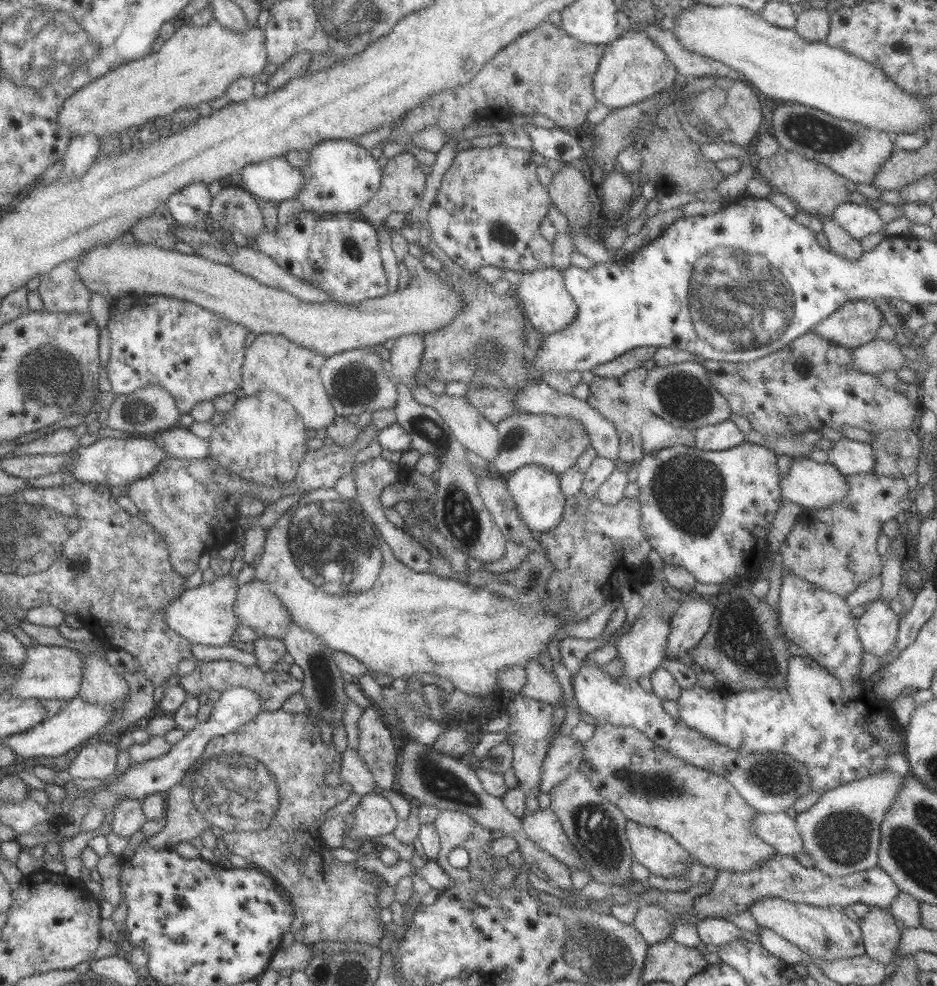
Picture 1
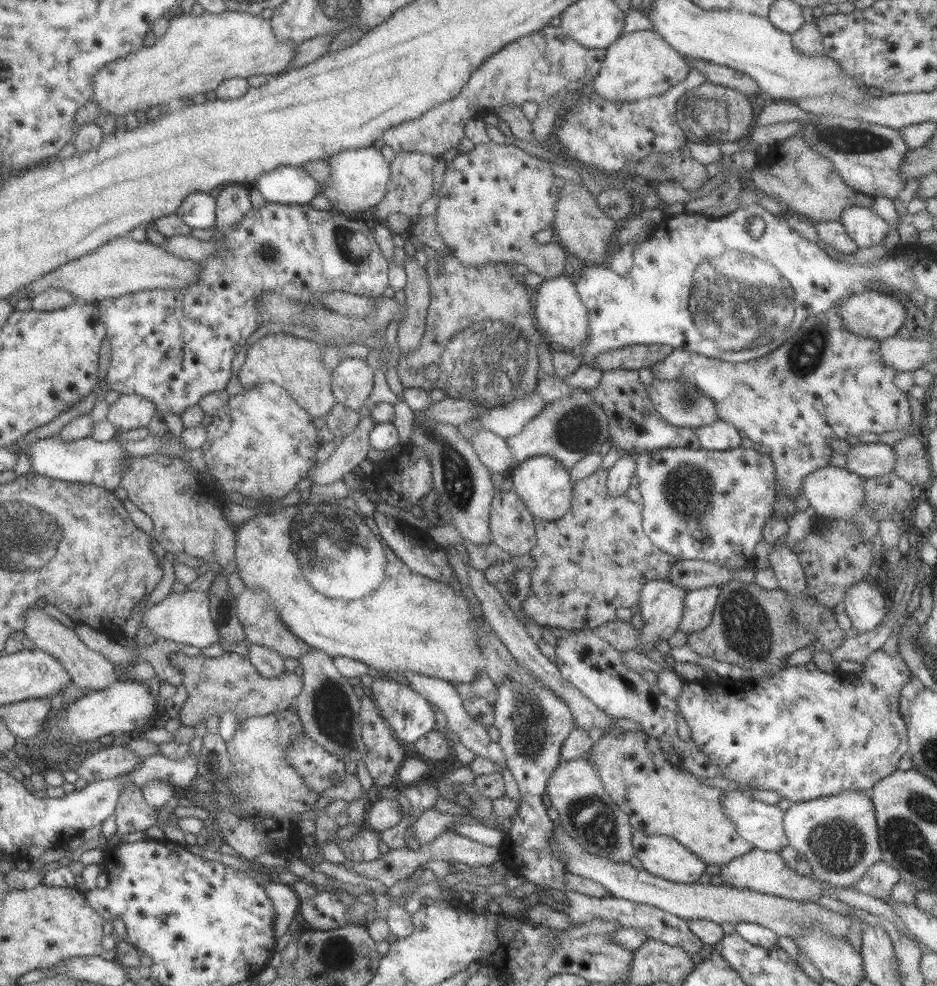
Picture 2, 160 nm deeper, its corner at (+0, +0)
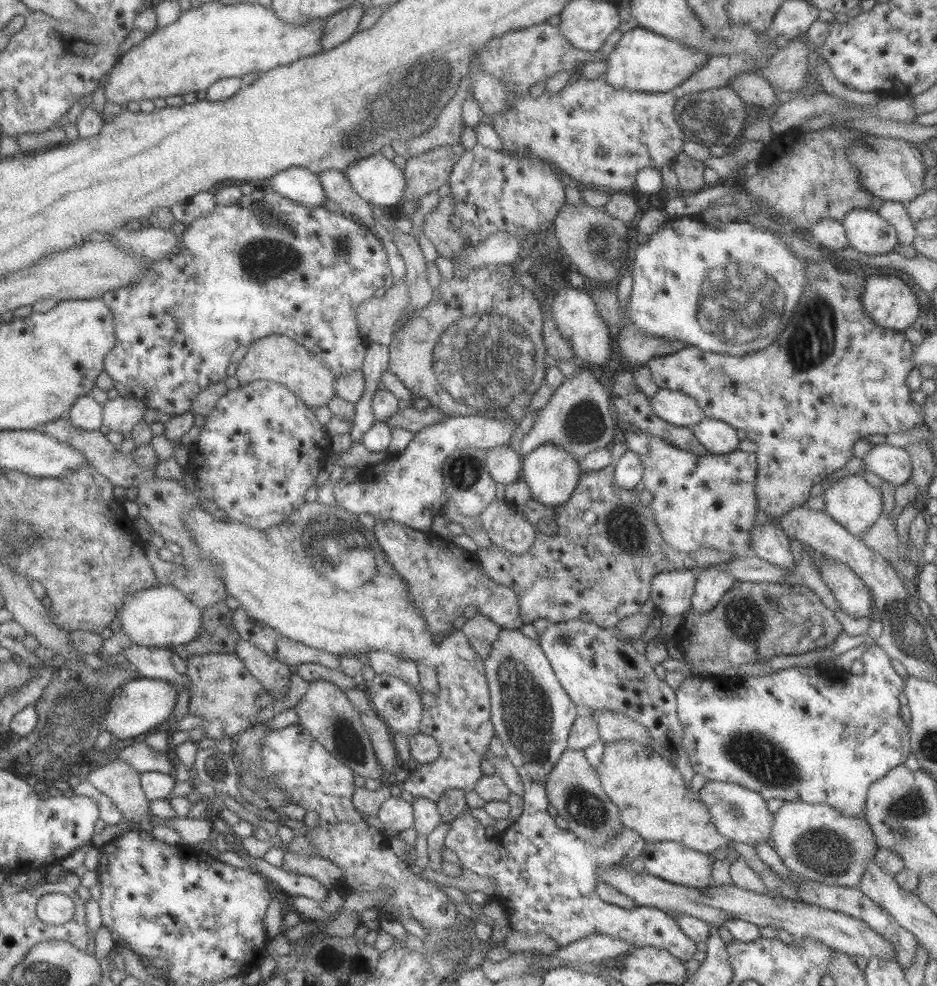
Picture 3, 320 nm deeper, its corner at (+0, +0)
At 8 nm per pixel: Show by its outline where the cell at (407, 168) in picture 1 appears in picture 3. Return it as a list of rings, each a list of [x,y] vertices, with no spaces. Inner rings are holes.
[[[460,143],[445,145],[405,161],[401,172],[406,185],[400,204],[413,202],[446,184],[451,167],[459,160],[463,151],[464,148]]]

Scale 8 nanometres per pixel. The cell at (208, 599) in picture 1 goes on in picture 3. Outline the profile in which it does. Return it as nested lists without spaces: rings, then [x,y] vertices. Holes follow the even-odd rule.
[[[156,585],[139,590],[125,597],[116,612],[120,622],[120,632],[138,646],[165,647],[191,642],[200,631],[201,610],[189,602],[175,587]]]

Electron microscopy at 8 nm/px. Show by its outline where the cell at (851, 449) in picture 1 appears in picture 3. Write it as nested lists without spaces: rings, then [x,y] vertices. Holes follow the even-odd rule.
[[[886,442],[873,444],[871,450],[861,460],[867,471],[893,485],[910,480],[912,468],[908,452],[904,448],[894,447]]]

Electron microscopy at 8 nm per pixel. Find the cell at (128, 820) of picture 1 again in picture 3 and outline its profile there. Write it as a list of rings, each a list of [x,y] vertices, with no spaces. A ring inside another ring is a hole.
[[[112,757],[112,759],[109,758],[108,764],[105,764],[103,766],[98,766],[98,768],[95,771],[92,771],[92,770],[87,771],[86,776],[87,776],[87,778],[85,779],[86,782],[88,782],[89,784],[91,784],[92,787],[97,789],[97,791],[99,791],[99,793],[101,793],[101,794],[105,795],[107,798],[111,799],[111,802],[116,806],[116,808],[119,810],[120,814],[122,815],[121,821],[129,820],[129,822],[133,822],[133,824],[137,824],[138,827],[134,827],[134,828],[139,828],[141,830],[147,831],[148,833],[150,832],[150,830],[152,828],[152,825],[150,824],[150,816],[153,814],[150,814],[148,800],[147,800],[147,798],[145,798],[145,796],[140,788],[140,773],[138,773],[130,764],[123,762],[121,759],[115,759],[114,757]]]

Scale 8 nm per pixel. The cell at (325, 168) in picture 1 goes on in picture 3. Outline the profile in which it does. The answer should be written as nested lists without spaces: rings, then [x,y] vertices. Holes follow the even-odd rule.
[[[380,152],[353,163],[343,174],[367,203],[384,209],[395,209],[400,205],[406,185],[403,172]]]

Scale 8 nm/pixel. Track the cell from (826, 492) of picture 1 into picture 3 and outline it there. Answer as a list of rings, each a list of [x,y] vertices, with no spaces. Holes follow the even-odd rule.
[[[860,474],[847,475],[837,479],[825,489],[823,496],[824,514],[827,514],[855,538],[859,538],[863,532],[867,532],[873,526],[883,508],[881,490],[869,485]]]

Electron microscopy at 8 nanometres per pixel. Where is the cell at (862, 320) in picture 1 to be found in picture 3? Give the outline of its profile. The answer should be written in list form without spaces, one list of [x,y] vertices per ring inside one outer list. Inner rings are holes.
[[[866,273],[861,306],[878,327],[892,331],[909,328],[919,314],[911,286],[894,275]]]

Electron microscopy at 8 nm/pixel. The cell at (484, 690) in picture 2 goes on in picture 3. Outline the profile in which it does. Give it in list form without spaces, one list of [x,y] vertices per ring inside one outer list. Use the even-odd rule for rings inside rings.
[[[450,630],[444,637],[439,637],[437,644],[437,648],[441,650],[441,660],[437,666],[437,693],[419,691],[421,712],[418,732],[434,738],[440,751],[435,760],[417,765],[410,770],[405,780],[398,785],[403,792],[413,796],[413,799],[425,798],[431,802],[437,802],[441,794],[449,789],[459,789],[464,792],[474,790],[476,780],[482,775],[479,764],[486,756],[490,740],[495,736],[490,719],[490,694],[481,658],[469,646],[466,636],[460,630]]]

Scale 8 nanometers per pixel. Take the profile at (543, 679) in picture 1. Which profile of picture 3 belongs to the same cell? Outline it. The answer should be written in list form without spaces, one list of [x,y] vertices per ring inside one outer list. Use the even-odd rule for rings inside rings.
[[[596,710],[591,716],[595,719],[603,743],[627,740],[648,745],[649,735],[645,727],[624,714]]]

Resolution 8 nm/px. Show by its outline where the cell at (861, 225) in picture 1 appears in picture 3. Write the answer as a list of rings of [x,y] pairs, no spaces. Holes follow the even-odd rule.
[[[853,208],[840,223],[844,226],[848,247],[867,256],[889,254],[899,245],[894,226],[876,212]]]

